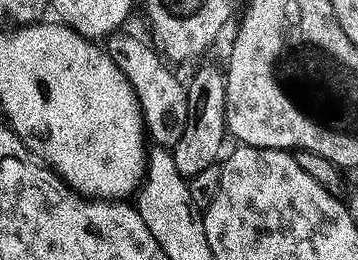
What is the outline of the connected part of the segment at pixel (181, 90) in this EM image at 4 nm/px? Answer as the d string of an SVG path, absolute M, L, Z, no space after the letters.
M117 30L107 37L106 51L108 57L126 74L130 86L140 103L140 113L144 115L144 126L153 145L171 149L182 138L182 130L186 130L186 94L185 81L179 80L171 72L169 65L152 47L147 39L139 40L125 30Z

